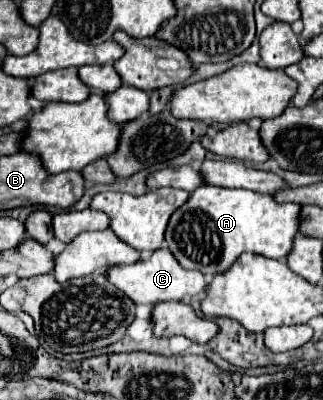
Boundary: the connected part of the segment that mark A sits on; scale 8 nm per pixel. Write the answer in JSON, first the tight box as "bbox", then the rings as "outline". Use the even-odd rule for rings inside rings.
{"bbox":[166,186,302,276],"outline":[[[200,186],[200,190],[194,190],[188,202],[172,214],[166,228],[166,244],[182,268],[216,276],[228,270],[242,252],[254,252],[276,260],[286,258],[300,232],[300,210],[302,206],[280,204],[270,194]]]}

